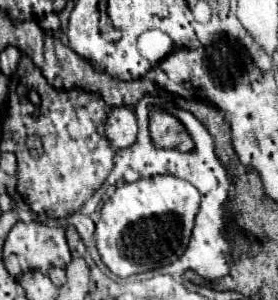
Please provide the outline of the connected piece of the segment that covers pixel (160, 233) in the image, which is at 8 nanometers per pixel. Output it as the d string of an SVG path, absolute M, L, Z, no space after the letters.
M156 175L146 177L136 183L124 183L120 185L114 195L104 203L100 211L100 221L96 223L96 245L98 253L104 261L104 265L118 277L130 277L134 273L150 271L164 267L176 259L182 257L182 253L188 247L192 229L194 229L194 217L200 209L200 193L198 189L178 177L172 175Z

